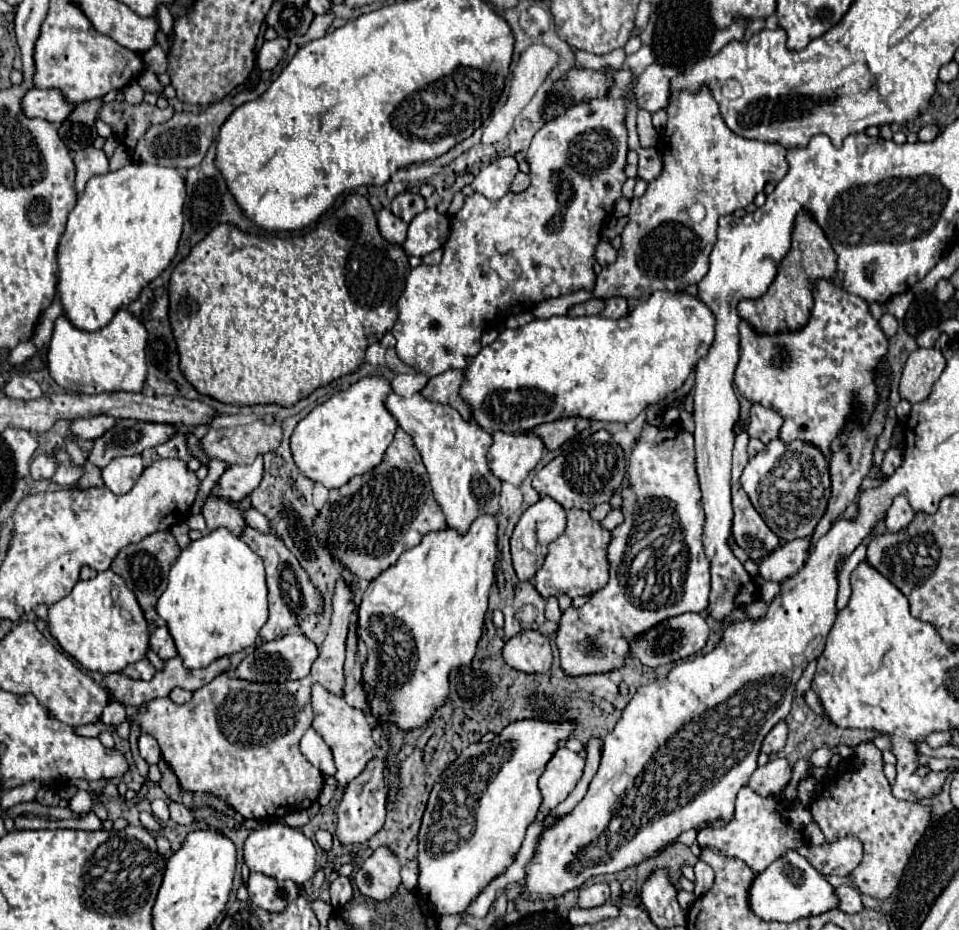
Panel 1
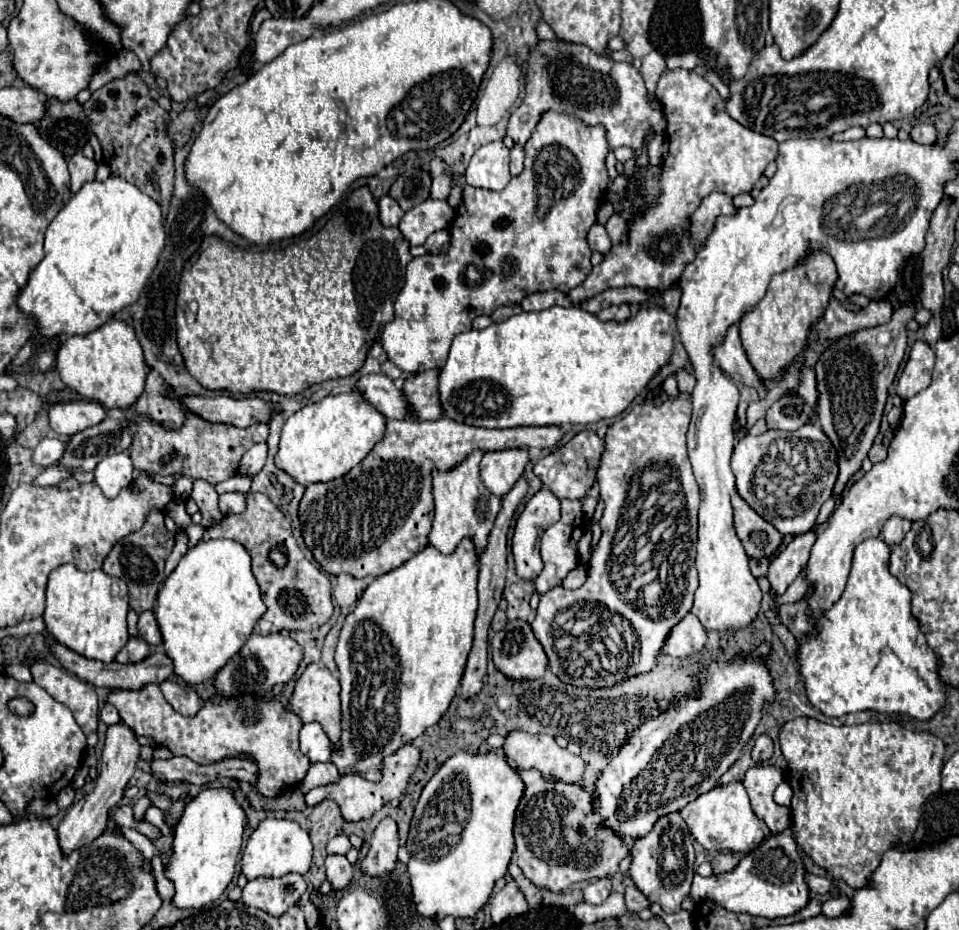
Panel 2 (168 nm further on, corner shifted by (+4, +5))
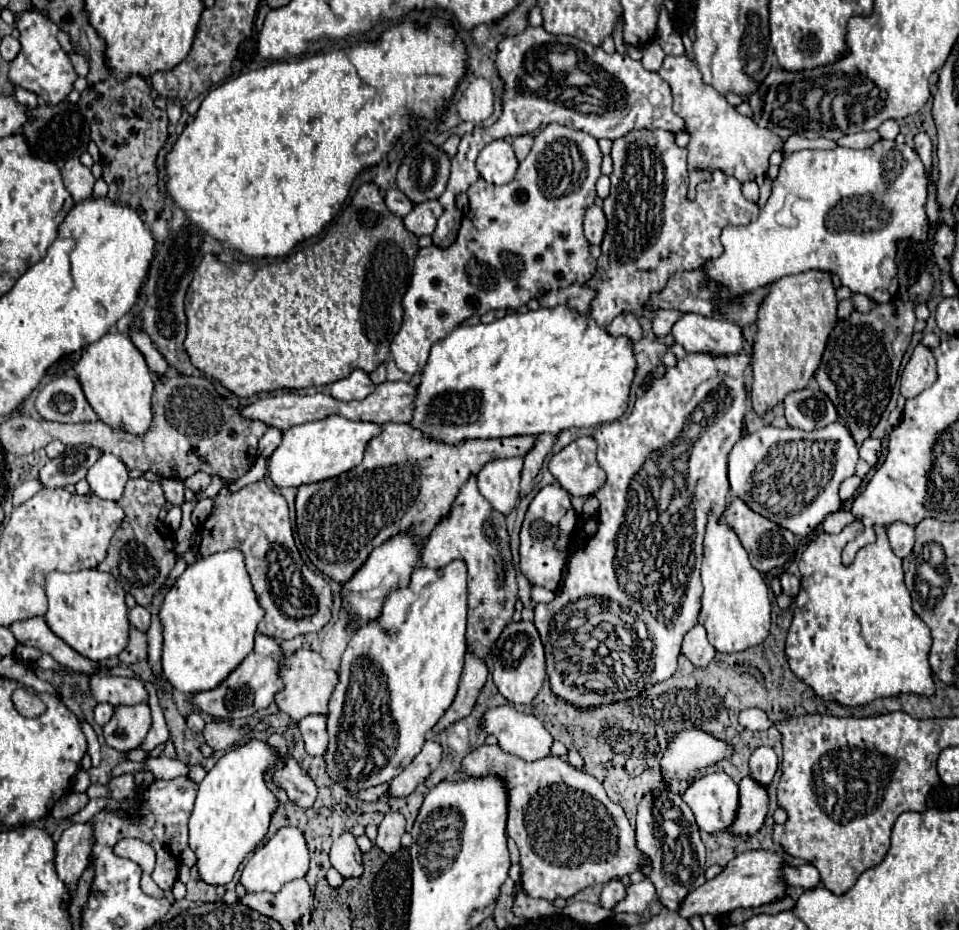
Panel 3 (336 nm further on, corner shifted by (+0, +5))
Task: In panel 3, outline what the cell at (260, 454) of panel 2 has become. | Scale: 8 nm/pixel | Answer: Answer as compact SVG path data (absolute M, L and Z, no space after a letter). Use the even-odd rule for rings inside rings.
M268 427L268 431L264 433L264 437L260 439L258 453L260 453L262 457L270 457L270 455L274 453L274 449L280 445L280 439L282 439L282 431Z

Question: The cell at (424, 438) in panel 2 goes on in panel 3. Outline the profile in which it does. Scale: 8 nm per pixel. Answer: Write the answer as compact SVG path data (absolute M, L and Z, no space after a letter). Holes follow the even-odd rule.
M384 423L380 425L380 435L376 435L366 451L360 465L354 469L320 481L300 485L296 493L296 529L298 539L304 545L308 559L322 571L326 577L338 583L346 583L358 567L368 559L372 549L382 545L388 537L414 531L420 537L428 537L428 533L436 527L436 523L450 511L452 501L456 499L460 487L468 481L468 477L476 475L488 461L506 459L506 457L524 457L532 447L536 437L506 437L506 439L472 439L464 441L456 447L446 443L436 443L424 439L422 431L412 429L408 423Z

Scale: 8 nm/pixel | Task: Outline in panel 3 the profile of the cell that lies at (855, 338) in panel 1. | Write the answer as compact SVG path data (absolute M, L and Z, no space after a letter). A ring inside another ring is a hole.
M684 313L672 327L672 337L688 353L714 353L734 355L742 351L744 335L736 323Z

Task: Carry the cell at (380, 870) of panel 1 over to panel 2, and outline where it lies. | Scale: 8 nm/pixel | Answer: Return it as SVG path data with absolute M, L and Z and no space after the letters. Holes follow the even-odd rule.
M388 817L382 819L370 837L370 851L362 859L362 873L370 877L382 877L394 871L398 851L398 829Z

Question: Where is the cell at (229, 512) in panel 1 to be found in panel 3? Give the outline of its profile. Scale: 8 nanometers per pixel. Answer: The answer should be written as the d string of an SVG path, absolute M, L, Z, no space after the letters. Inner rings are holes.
M198 471L198 473L194 473L192 477L186 479L186 487L190 487L194 493L206 489L208 485L210 485L210 475L204 473L204 471Z

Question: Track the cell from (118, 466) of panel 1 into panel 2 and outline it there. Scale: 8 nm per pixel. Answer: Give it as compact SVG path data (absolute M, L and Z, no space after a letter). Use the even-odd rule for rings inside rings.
M116 453L102 459L94 469L94 483L106 497L116 497L120 489L128 487L134 479L134 465L128 453Z

